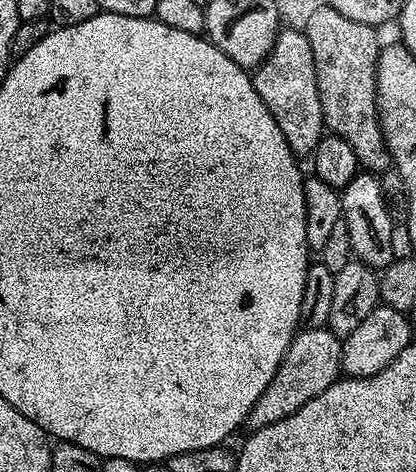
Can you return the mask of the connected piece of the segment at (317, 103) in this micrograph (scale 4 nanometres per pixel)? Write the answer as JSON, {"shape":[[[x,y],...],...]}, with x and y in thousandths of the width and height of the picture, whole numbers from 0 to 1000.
{"shape":[[[673,59],[661,76],[661,89],[635,129],[611,148],[608,169],[618,201],[647,227],[656,252],[666,252],[666,269],[675,269],[675,282],[685,286],[685,299],[712,328],[755,326],[762,303],[781,288],[776,263],[776,237],[772,235],[772,201],[762,193],[762,142],[752,133],[752,100],[743,100],[743,83],[726,59]]]}

